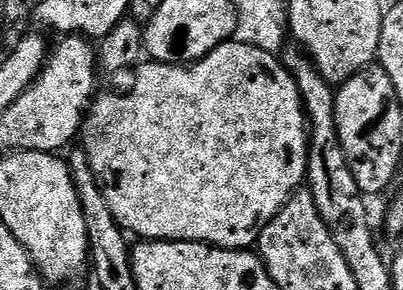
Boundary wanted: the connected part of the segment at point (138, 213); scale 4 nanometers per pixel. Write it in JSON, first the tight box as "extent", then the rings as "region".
{"extent":[82,38,310,249],"region":[[[235,38],[225,40],[208,56],[187,66],[181,66],[179,63],[144,62],[135,69],[134,75],[136,85],[129,92],[101,91],[89,104],[82,125],[82,150],[88,156],[90,166],[104,190],[104,197],[117,224],[133,237],[140,236],[136,238],[144,242],[194,240],[217,248],[251,249],[259,241],[262,230],[280,213],[282,206],[286,206],[286,202],[295,192],[301,191],[308,175],[310,129],[296,79],[284,67],[279,55],[256,49],[251,44],[241,44]]]}

